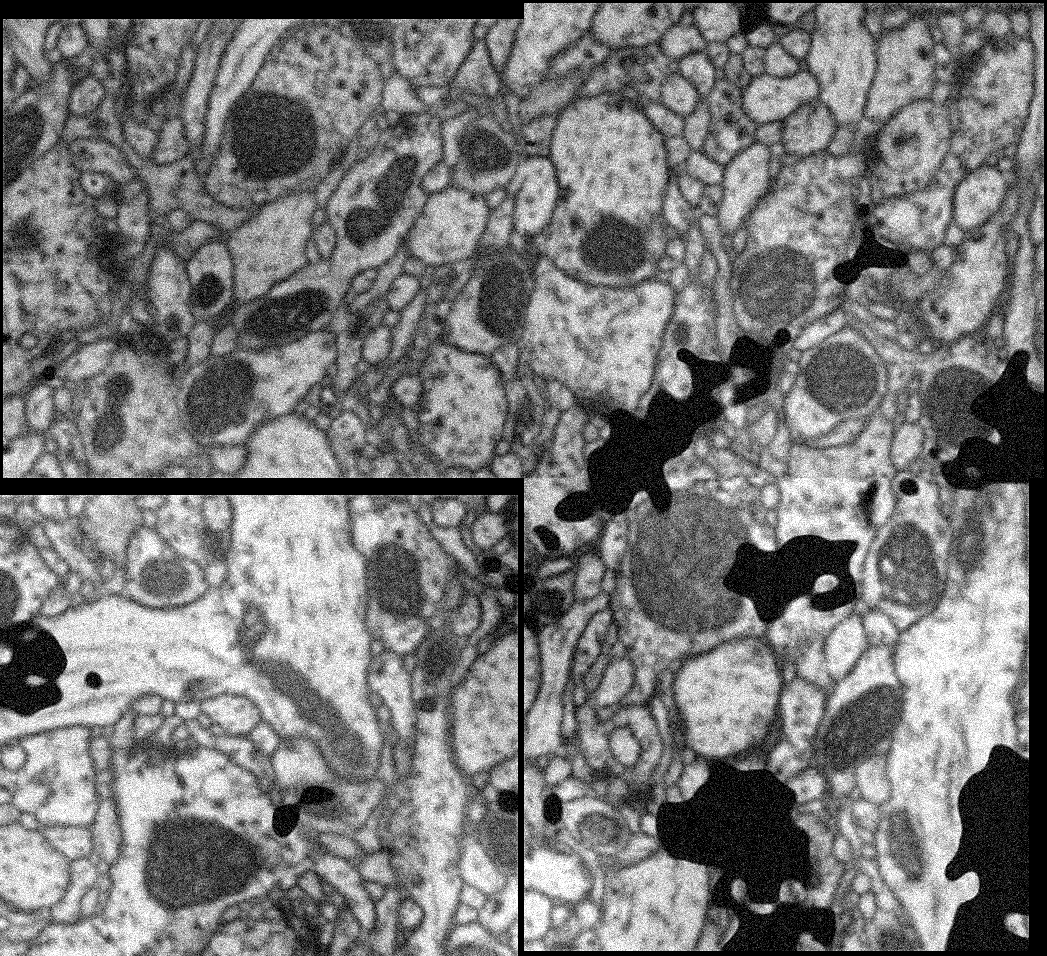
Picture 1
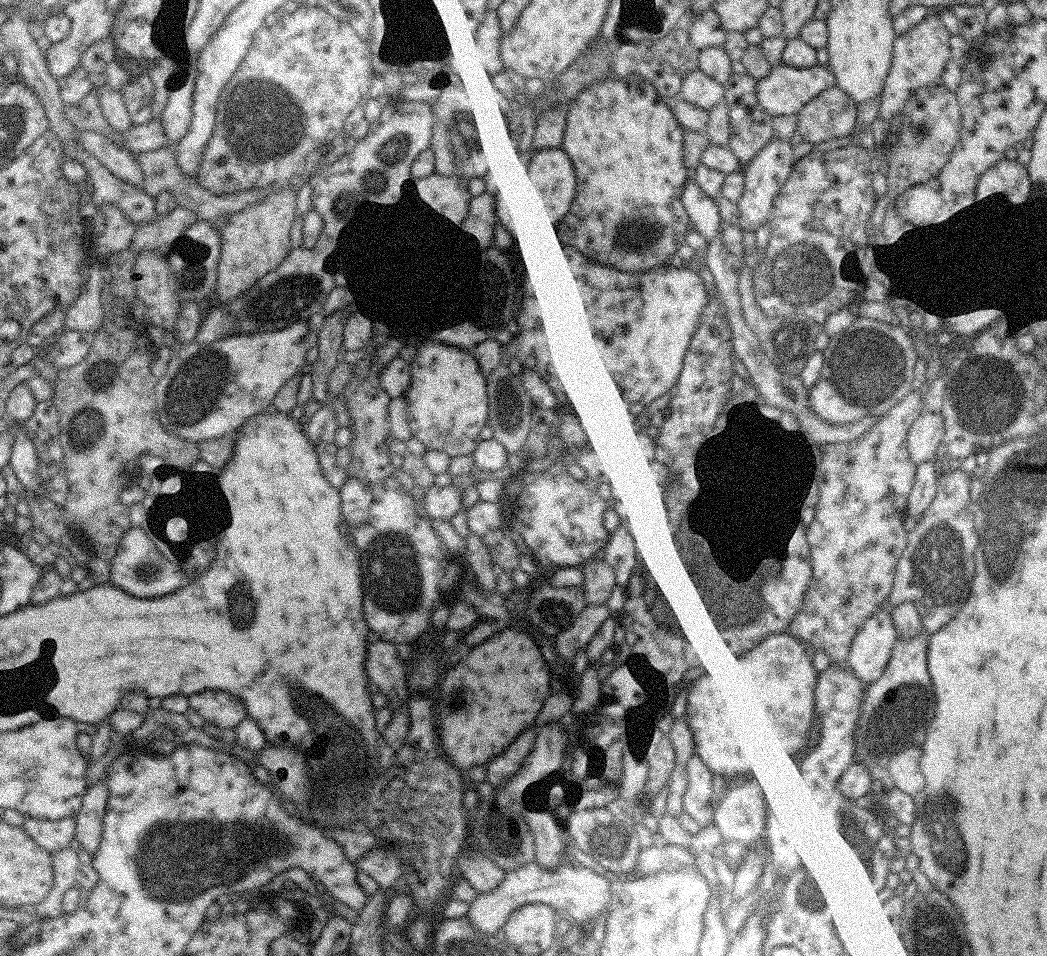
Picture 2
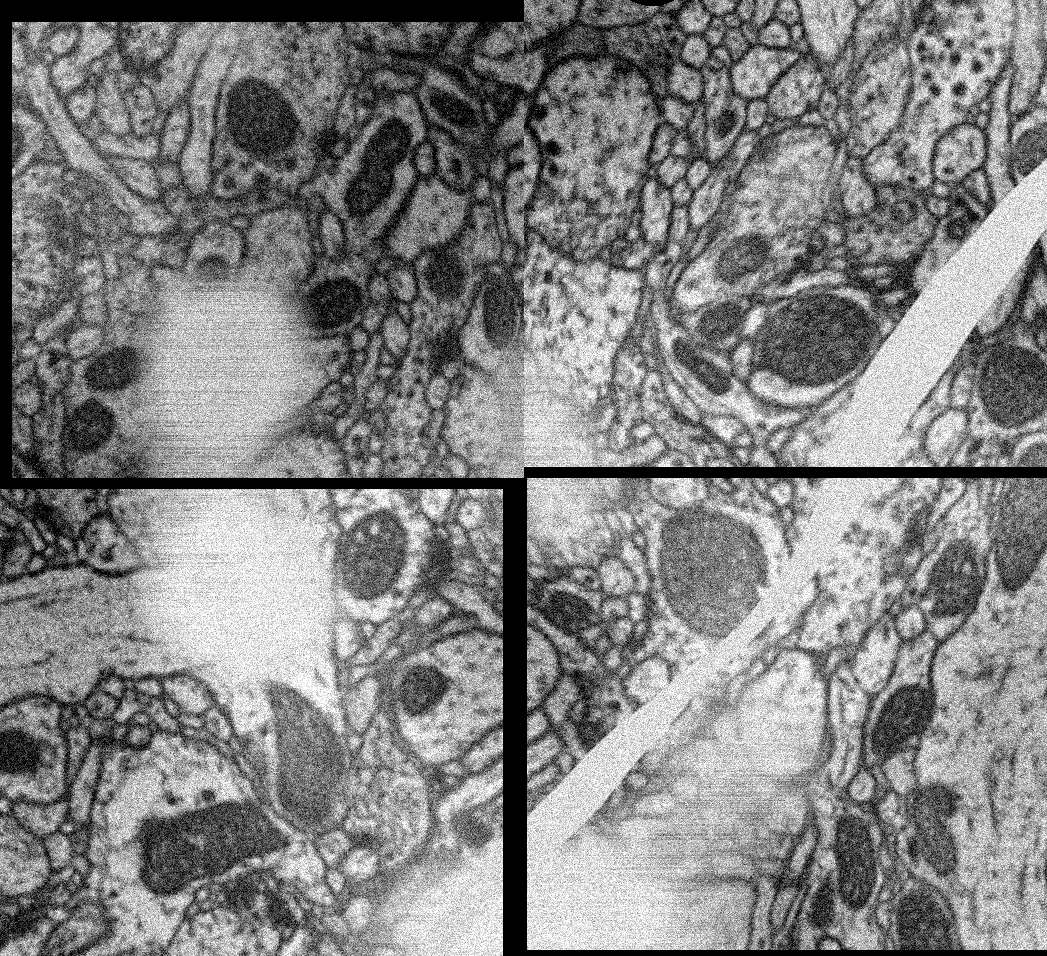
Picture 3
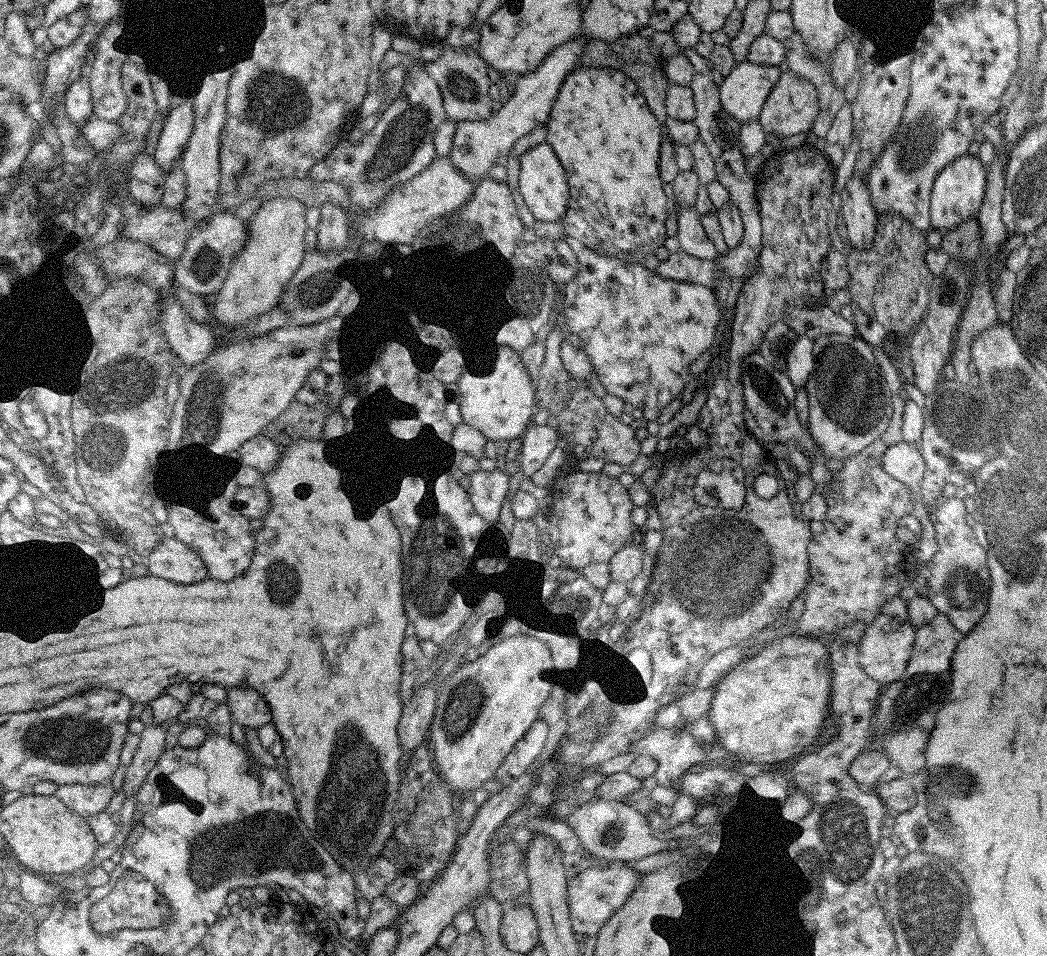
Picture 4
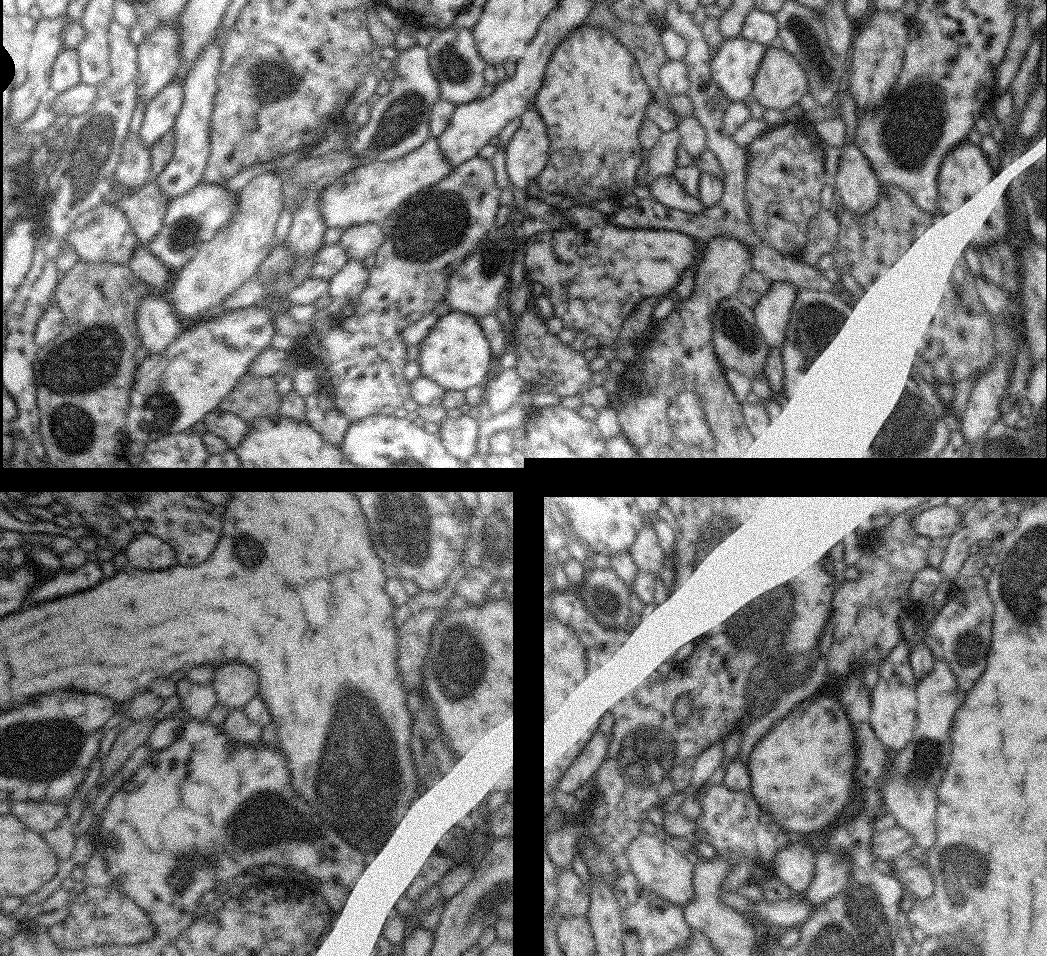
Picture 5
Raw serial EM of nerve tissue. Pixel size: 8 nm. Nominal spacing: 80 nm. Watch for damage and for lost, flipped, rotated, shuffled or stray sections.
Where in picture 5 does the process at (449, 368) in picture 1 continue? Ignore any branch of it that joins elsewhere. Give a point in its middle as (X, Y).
(455, 353)

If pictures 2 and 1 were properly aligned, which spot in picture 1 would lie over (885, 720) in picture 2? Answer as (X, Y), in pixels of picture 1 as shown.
(851, 721)

